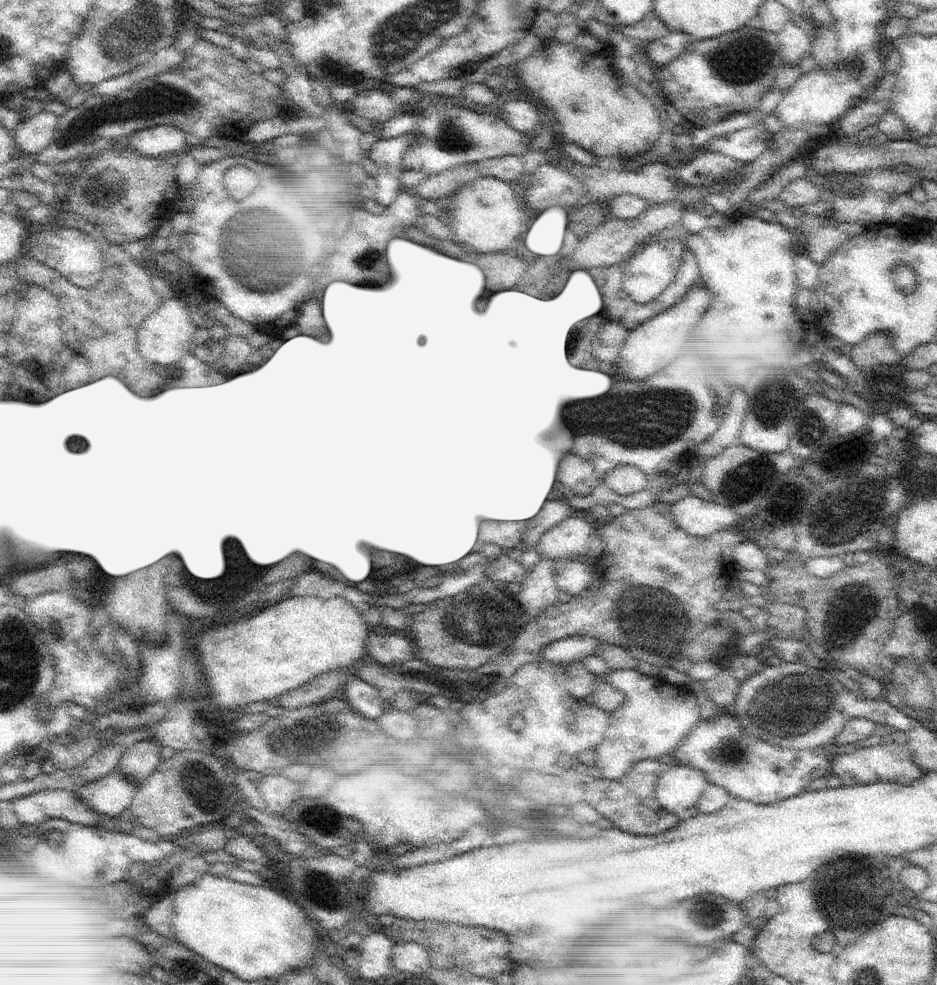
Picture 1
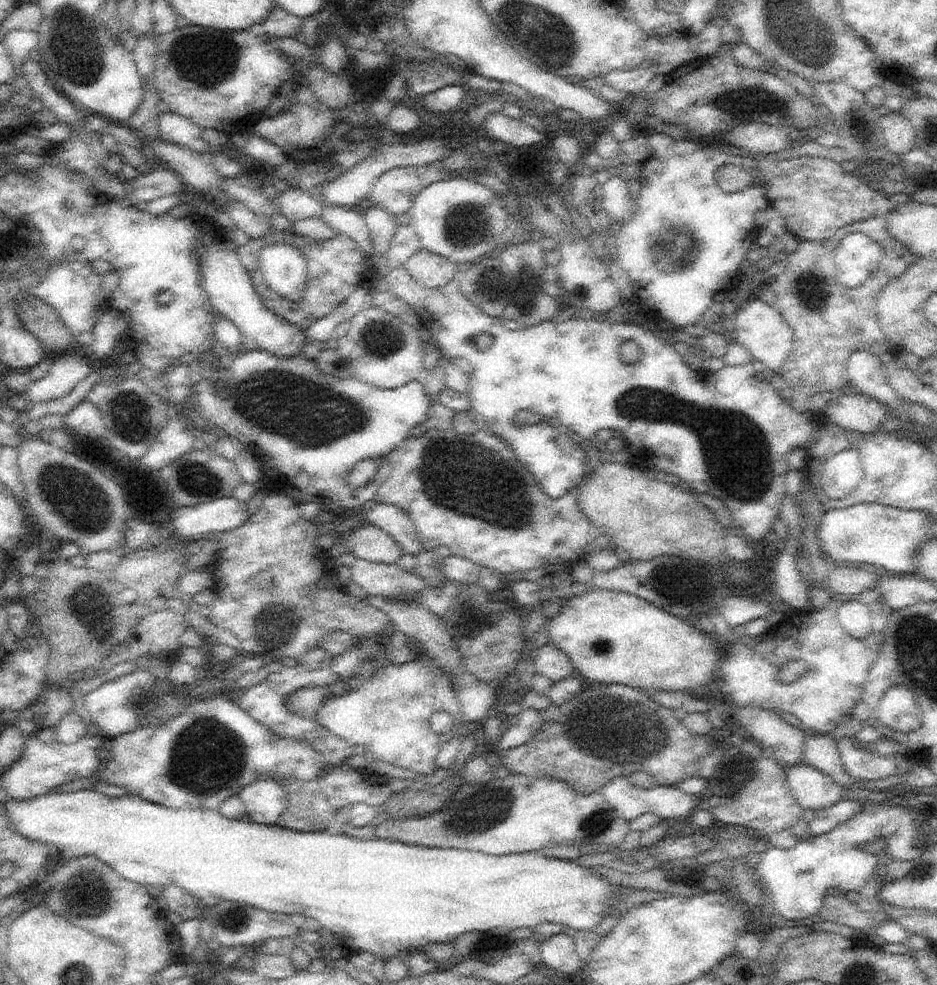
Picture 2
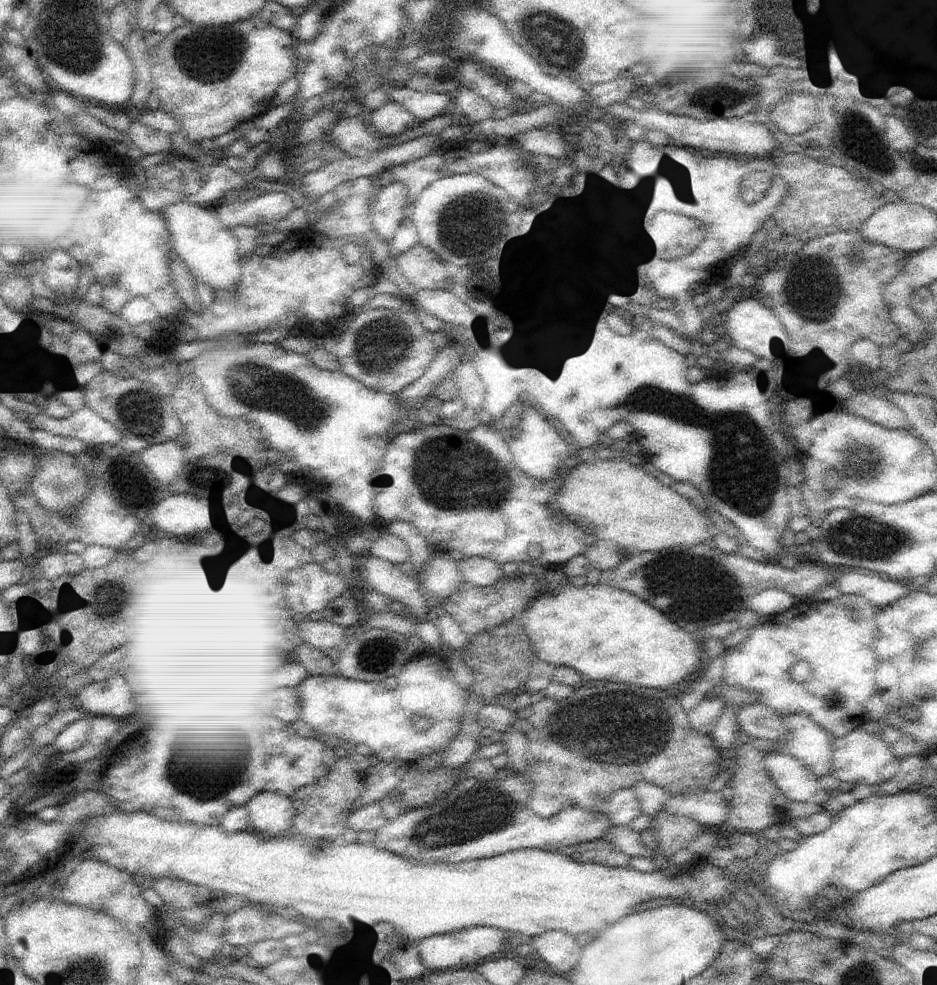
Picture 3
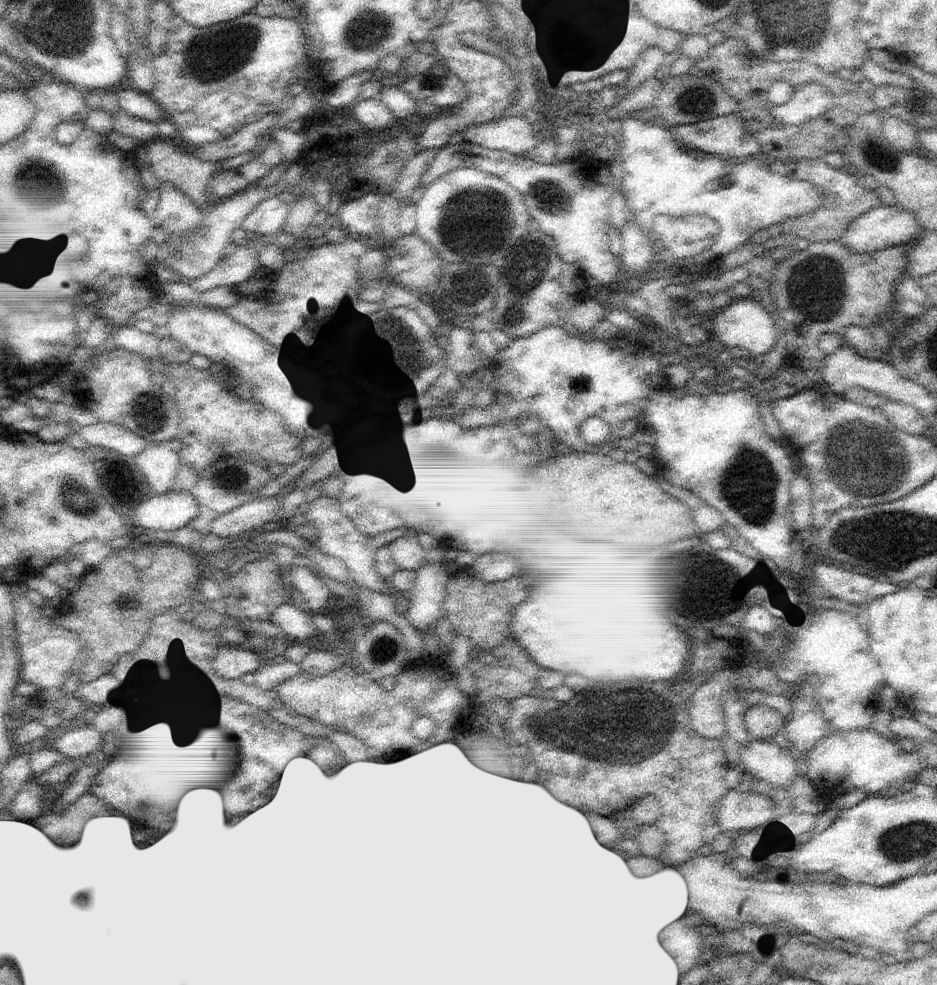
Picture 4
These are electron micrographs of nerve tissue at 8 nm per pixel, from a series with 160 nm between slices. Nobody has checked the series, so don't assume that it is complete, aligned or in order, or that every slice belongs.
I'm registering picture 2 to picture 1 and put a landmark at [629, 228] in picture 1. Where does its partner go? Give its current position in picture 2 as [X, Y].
[307, 228]

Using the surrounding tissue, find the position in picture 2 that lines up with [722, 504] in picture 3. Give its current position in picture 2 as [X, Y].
[722, 504]

